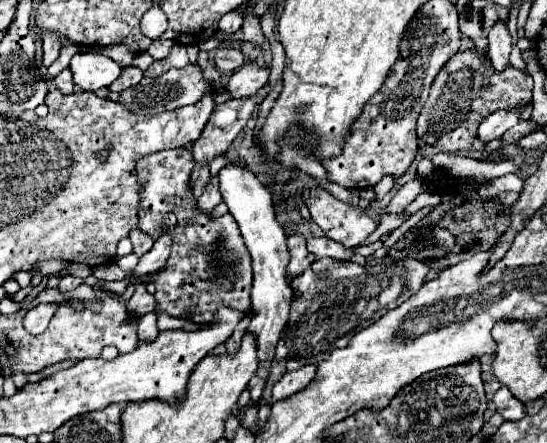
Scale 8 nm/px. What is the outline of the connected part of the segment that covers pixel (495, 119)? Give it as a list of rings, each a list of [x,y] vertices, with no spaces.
[[[497,110],[493,112],[481,126],[479,126],[479,140],[483,144],[491,142],[493,138],[499,138],[505,134],[505,130],[509,130],[511,126],[515,126],[519,122],[521,110]]]

